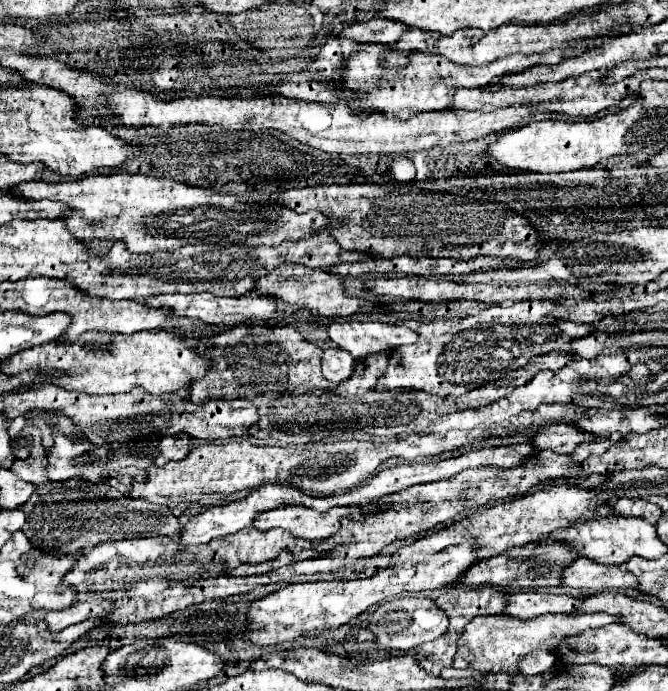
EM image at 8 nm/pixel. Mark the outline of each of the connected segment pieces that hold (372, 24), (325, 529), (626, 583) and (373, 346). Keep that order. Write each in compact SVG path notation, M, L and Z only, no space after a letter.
M372 17L370 21L354 23L350 27L344 27L340 37L352 39L356 43L384 43L384 45L390 45L390 43L394 43L394 39L398 39L398 35L402 35L402 31L406 31L406 25L402 25L398 21Z
M286 505L272 511L258 513L252 521L252 525L260 531L268 531L272 527L280 527L284 531L290 531L296 537L318 541L328 539L340 529L340 519L362 519L362 511L358 507L334 507L326 513L318 513L314 509L306 509L300 505Z
M582 557L572 561L562 571L562 585L576 587L576 589L606 591L606 589L620 589L620 587L636 587L636 583L638 579L634 579L634 575L628 575L626 571L620 571L620 565L590 563Z
M334 321L326 329L330 339L354 359L398 345L413 344L418 339L418 335L408 328L380 322Z

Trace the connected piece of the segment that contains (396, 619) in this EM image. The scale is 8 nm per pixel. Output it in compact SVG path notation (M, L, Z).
M402 597L392 599L386 603L380 603L376 611L370 615L368 629L374 635L374 641L382 649L396 649L396 651L408 651L414 649L426 641L438 639L448 629L448 617L444 611L434 607L434 601L420 599L420 597Z

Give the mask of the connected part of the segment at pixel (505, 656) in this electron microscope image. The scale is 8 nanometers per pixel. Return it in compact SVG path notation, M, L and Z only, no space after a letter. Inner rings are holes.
M488 615L472 619L464 633L458 639L458 651L454 655L454 667L456 669L474 669L482 673L518 673L518 661L536 651L546 649L552 651L554 645L562 643L562 639L570 635L578 635L580 631L588 627L602 627L608 623L616 623L618 619L610 615L542 615L538 619L520 621L520 619L506 619L506 615Z

